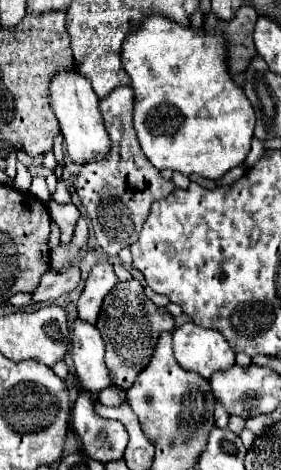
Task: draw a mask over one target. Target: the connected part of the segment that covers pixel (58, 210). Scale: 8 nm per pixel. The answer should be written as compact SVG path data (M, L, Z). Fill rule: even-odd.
M51 200L47 204L49 208L49 214L51 218L59 224L61 228L61 242L71 242L71 236L73 236L73 230L75 230L75 224L81 216L81 212L77 210L75 204L57 204L55 200Z

